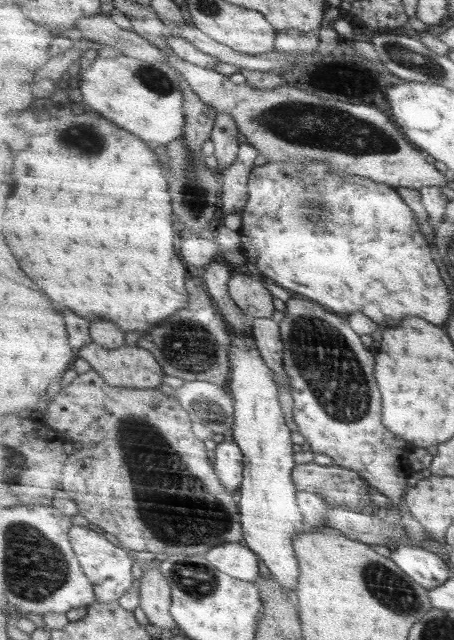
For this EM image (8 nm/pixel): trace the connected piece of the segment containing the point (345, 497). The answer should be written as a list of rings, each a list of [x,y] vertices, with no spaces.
[[[313,461],[311,464],[298,465],[294,469],[294,481],[298,485],[298,490],[306,490],[322,496],[333,507],[349,507],[351,510],[360,513],[379,514],[381,507],[372,499],[370,495],[371,486],[367,479],[359,471],[345,468],[338,465],[322,466]]]

